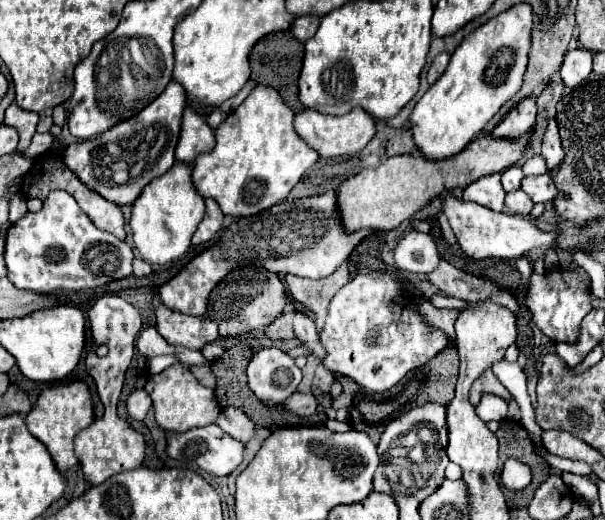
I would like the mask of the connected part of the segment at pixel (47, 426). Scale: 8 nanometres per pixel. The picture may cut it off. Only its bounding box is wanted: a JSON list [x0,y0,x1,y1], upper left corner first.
[25,381,93,473]

